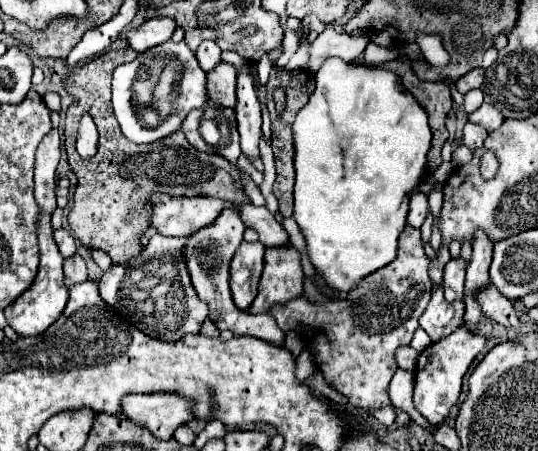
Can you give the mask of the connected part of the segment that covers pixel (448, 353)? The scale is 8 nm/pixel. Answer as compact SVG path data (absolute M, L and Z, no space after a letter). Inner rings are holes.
M458 328L448 338L430 344L418 358L416 366L416 386L414 386L414 406L428 420L428 424L438 426L450 414L450 408L458 402L462 390L462 378L470 368L472 360L482 352L486 340L476 332Z

